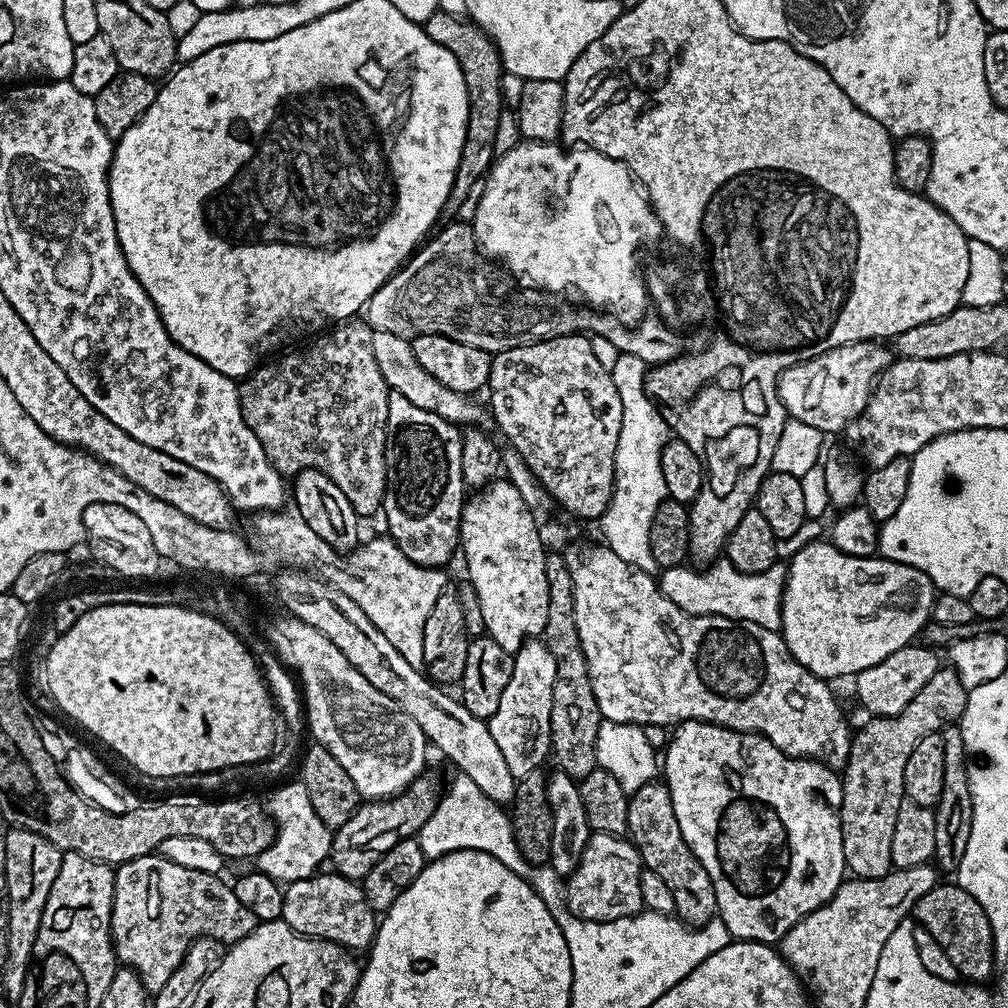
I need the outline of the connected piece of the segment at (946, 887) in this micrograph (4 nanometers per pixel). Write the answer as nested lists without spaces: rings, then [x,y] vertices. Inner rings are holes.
[[[955,882],[937,883],[930,894],[922,894],[914,909],[915,923],[934,934],[938,946],[946,950],[946,958],[954,962],[961,977],[968,982],[988,982],[993,979],[996,962],[996,942],[992,938],[992,927],[986,918],[986,910],[978,906],[976,899]]]

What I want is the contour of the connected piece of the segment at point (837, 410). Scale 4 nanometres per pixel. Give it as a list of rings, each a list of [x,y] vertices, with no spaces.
[[[859,340],[790,366],[778,377],[780,397],[789,417],[825,434],[843,433],[852,420],[858,418],[876,381],[894,359],[893,353],[884,347],[874,340]]]

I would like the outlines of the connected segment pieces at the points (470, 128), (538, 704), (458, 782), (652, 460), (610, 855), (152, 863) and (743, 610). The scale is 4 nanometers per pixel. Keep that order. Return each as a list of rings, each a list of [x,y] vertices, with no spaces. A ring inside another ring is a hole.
[[[437,10],[426,22],[430,38],[438,42],[438,46],[446,46],[450,54],[458,58],[458,66],[462,66],[462,78],[466,78],[468,91],[468,121],[466,122],[466,142],[462,142],[462,158],[458,158],[458,170],[454,178],[454,186],[448,195],[447,211],[456,212],[468,200],[468,195],[477,191],[482,178],[487,177],[488,169],[497,155],[495,150],[495,134],[498,131],[499,118],[506,111],[504,104],[504,61],[491,36],[473,24],[471,19],[459,20],[445,10]]]
[[[533,638],[525,640],[512,661],[514,674],[510,674],[510,683],[502,694],[498,710],[494,710],[487,721],[490,734],[494,734],[494,742],[498,742],[498,750],[502,750],[502,758],[506,758],[506,766],[510,766],[510,774],[519,778],[537,771],[540,763],[550,756],[550,710],[554,698],[556,659],[543,639]]]
[[[456,774],[453,777],[452,785],[445,792],[443,789],[442,795],[436,801],[436,809],[419,830],[418,839],[425,861],[436,860],[439,856],[445,856],[448,852],[458,850],[482,850],[486,854],[498,858],[498,862],[502,862],[502,866],[514,870],[514,874],[519,876],[528,878],[531,877],[531,872],[537,872],[540,876],[551,877],[553,875],[551,864],[538,864],[534,868],[534,865],[520,852],[516,835],[512,833],[509,813],[501,805],[494,803],[486,794],[482,794],[482,790],[478,790],[478,786],[474,786],[474,782],[470,782],[470,778],[466,778],[462,774]]]
[[[619,353],[615,357],[616,361],[611,361],[610,371],[614,378],[614,386],[618,386],[618,398],[622,398],[622,430],[618,434],[618,446],[616,447],[616,457],[614,458],[614,470],[616,471],[616,486],[612,490],[612,500],[606,506],[606,510],[598,517],[600,532],[603,543],[608,545],[622,562],[634,566],[643,572],[655,573],[657,571],[654,562],[654,554],[650,554],[650,522],[654,518],[654,510],[668,496],[666,490],[666,478],[662,478],[662,466],[660,465],[660,455],[665,444],[670,439],[670,425],[664,419],[664,413],[654,403],[648,391],[644,388],[644,378],[648,375],[650,368],[634,354]]]
[[[593,832],[586,842],[586,850],[582,850],[578,866],[566,880],[568,911],[581,920],[597,920],[600,924],[607,920],[637,916],[645,911],[641,871],[640,852],[631,839]]]
[[[159,854],[143,856],[137,860],[121,864],[115,869],[115,873],[114,902],[112,903],[112,946],[116,950],[117,961],[123,967],[133,968],[136,971],[145,992],[149,994],[155,994],[158,990],[162,990],[162,986],[166,986],[166,978],[170,978],[170,974],[174,974],[174,970],[178,968],[182,958],[188,952],[188,947],[192,945],[194,940],[198,940],[202,936],[208,936],[211,940],[216,940],[222,946],[231,946],[237,944],[240,940],[244,940],[256,929],[258,923],[256,916],[250,914],[250,910],[246,910],[246,906],[242,906],[242,902],[238,902],[235,887],[231,883],[223,884],[220,881],[221,877],[219,875],[211,876],[202,870],[186,870],[186,866],[178,866],[175,862],[170,862],[166,857]]]
[[[727,562],[709,563],[705,572],[695,572],[688,567],[666,568],[659,573],[662,594],[666,594],[674,606],[695,616],[725,616],[780,632],[780,603],[784,597],[786,575],[783,567],[777,566],[765,572],[740,572]]]

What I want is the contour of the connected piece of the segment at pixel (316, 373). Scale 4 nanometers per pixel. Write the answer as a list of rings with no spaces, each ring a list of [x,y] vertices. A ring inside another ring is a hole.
[[[352,318],[317,335],[305,352],[281,355],[273,364],[261,363],[239,385],[242,418],[262,442],[266,458],[281,476],[295,477],[304,468],[317,468],[350,498],[350,506],[362,518],[368,518],[384,507],[386,478],[386,438],[388,437],[388,383],[378,370],[372,345],[373,330],[363,319]]]

